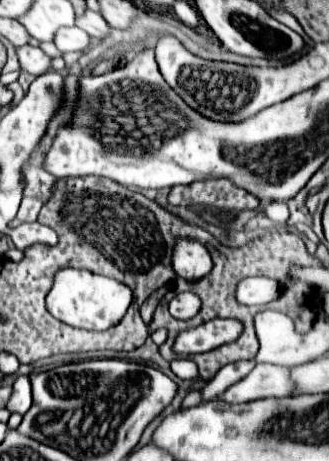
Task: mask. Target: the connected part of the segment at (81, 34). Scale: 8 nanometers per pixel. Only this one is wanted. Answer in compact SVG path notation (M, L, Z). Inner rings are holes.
M64 27L54 37L54 43L62 53L70 53L70 51L86 51L90 47L92 39L86 31L78 29L78 27Z

